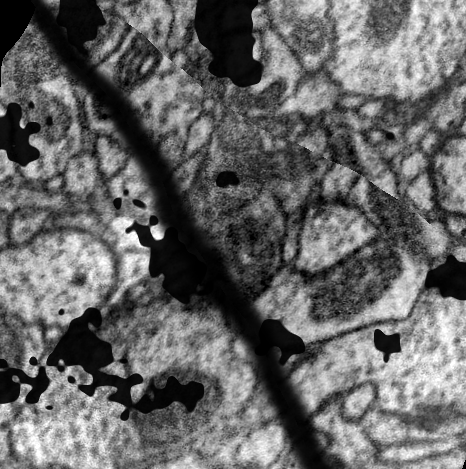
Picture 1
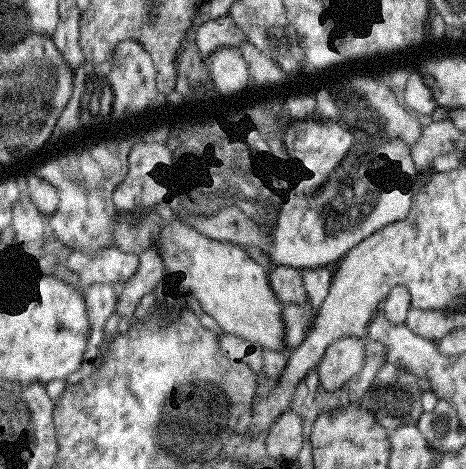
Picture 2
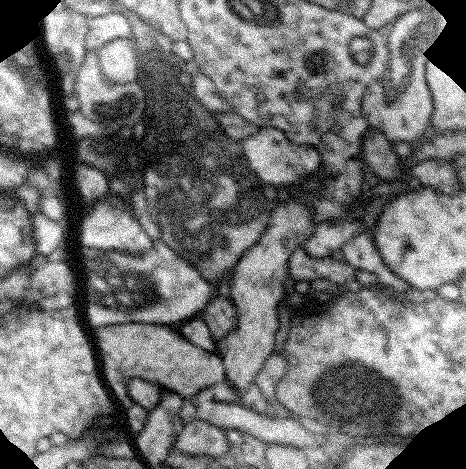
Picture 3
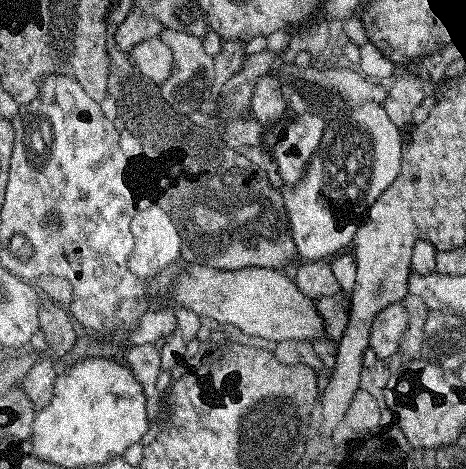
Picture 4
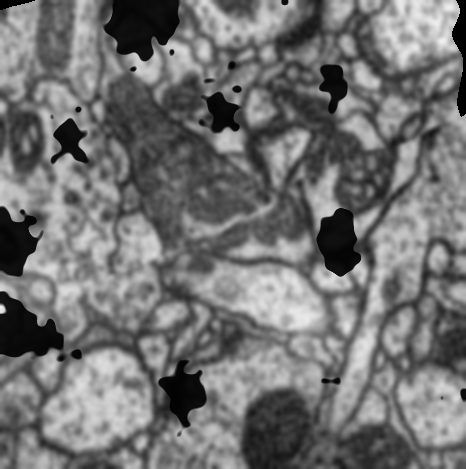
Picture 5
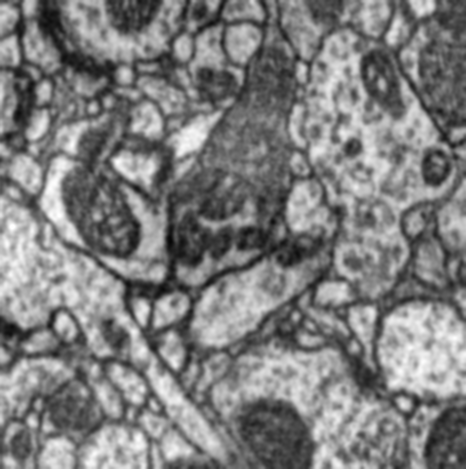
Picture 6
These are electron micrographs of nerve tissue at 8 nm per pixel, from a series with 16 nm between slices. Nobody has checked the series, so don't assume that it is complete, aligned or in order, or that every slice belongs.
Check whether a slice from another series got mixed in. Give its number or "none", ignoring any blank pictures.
none

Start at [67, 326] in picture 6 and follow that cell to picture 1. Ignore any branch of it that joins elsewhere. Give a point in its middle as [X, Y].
[358, 400]

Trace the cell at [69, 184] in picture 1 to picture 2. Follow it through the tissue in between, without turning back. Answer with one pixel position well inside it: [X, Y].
[27, 219]

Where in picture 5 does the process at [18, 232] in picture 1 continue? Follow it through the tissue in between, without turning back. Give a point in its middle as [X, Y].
[47, 368]

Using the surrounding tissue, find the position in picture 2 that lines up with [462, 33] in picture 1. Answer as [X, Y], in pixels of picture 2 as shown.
[415, 0]

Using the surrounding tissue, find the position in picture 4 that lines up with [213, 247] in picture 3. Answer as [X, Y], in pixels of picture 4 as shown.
[259, 239]

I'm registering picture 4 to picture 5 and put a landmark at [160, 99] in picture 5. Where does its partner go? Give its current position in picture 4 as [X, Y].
[171, 94]

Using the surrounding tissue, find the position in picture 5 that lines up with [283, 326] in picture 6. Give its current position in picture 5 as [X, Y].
[231, 330]

